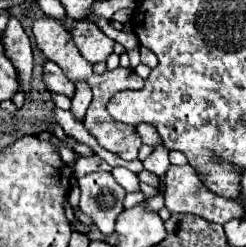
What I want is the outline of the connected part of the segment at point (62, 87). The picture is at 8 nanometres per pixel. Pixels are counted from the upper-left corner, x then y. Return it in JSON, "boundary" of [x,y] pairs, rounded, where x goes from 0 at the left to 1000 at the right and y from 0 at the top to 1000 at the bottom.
{"boundary":[[[187,243],[171,267],[171,332],[195,364],[211,372],[244,372],[268,381],[276,397],[301,389],[301,348],[293,332],[276,332],[276,316],[260,316],[260,291],[244,283],[244,267],[228,267],[220,251]]]}

